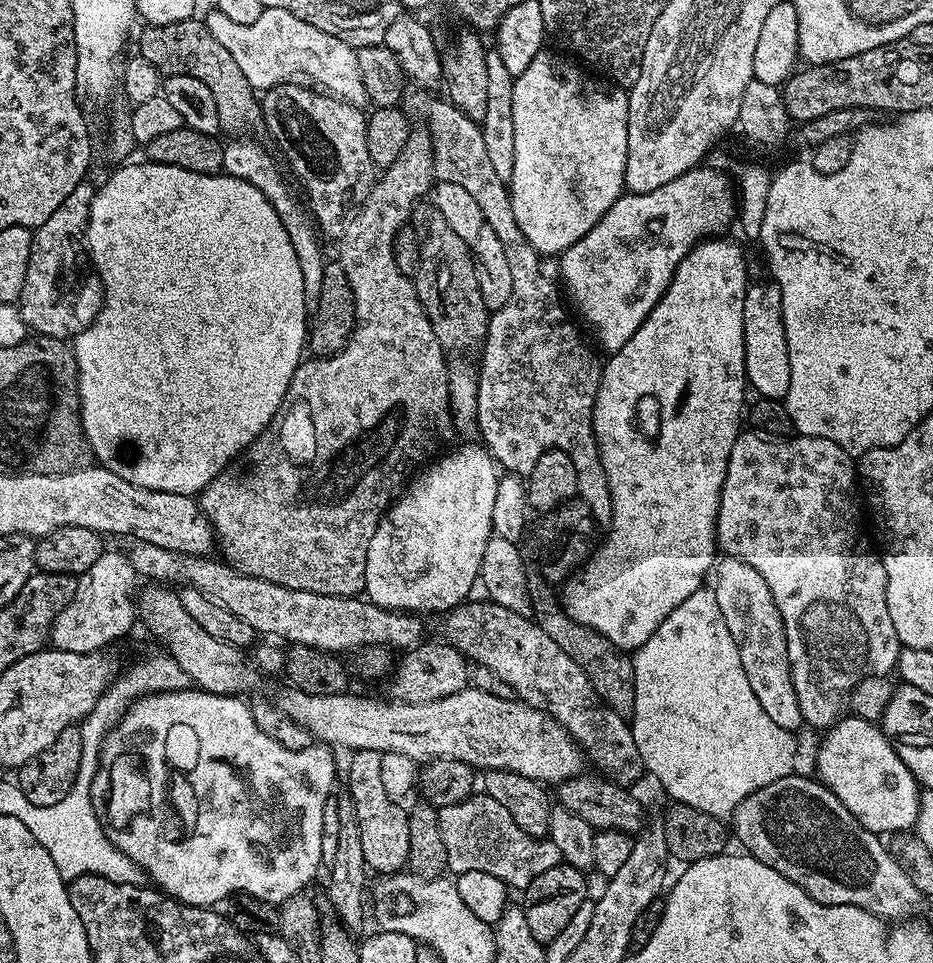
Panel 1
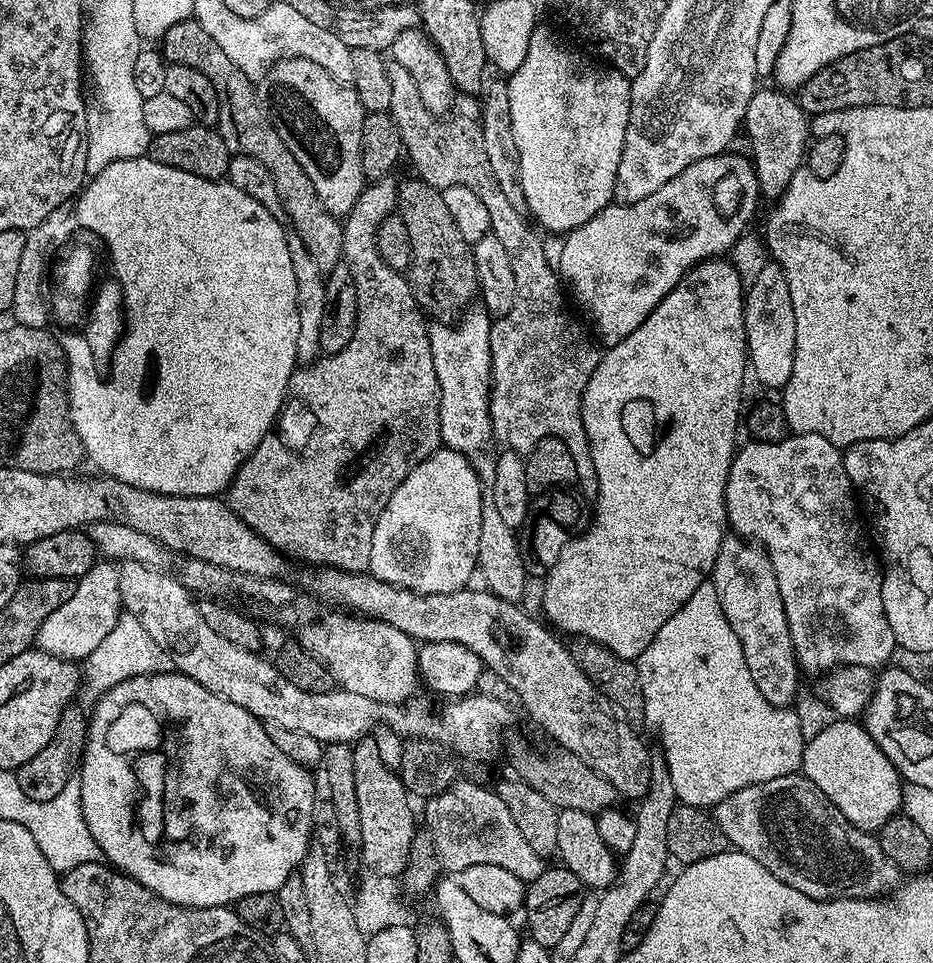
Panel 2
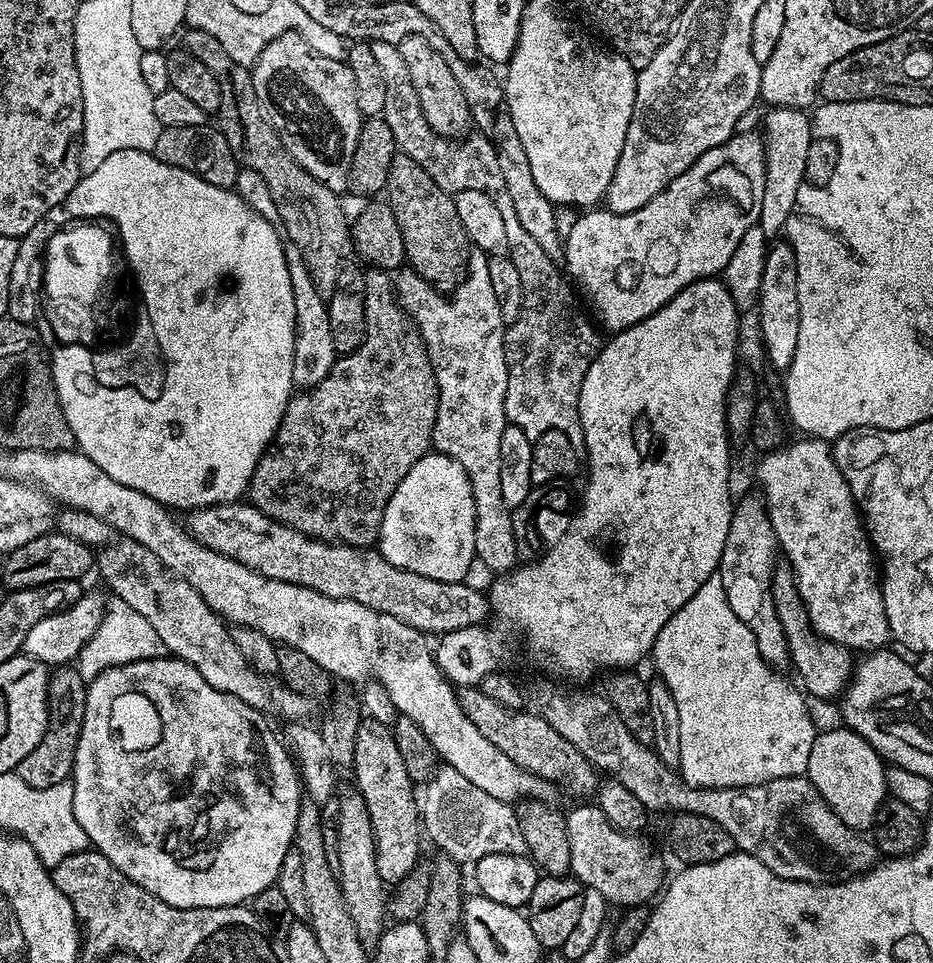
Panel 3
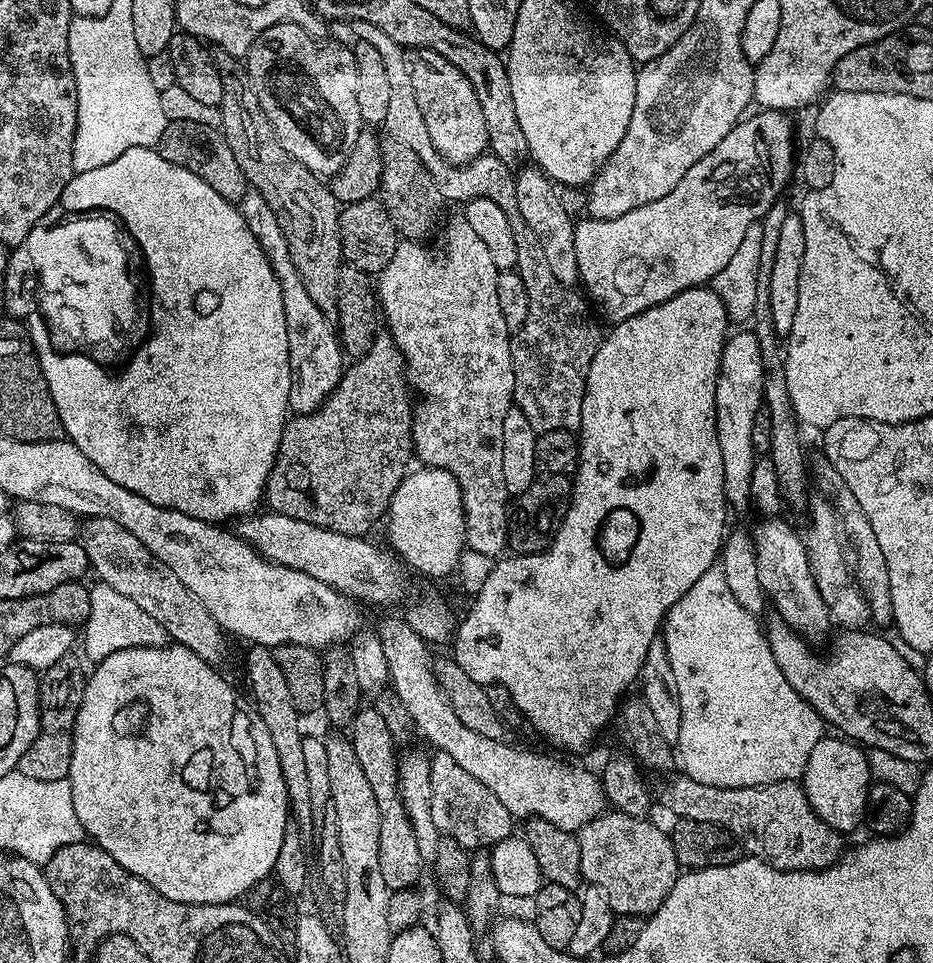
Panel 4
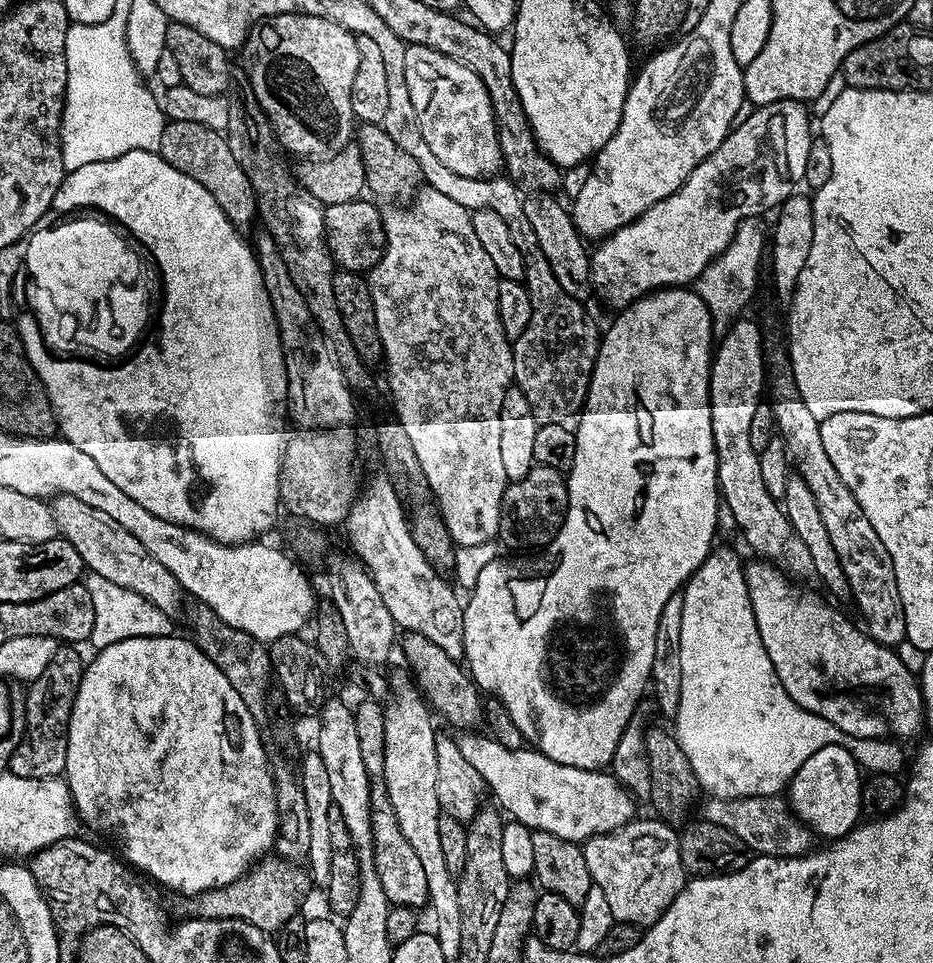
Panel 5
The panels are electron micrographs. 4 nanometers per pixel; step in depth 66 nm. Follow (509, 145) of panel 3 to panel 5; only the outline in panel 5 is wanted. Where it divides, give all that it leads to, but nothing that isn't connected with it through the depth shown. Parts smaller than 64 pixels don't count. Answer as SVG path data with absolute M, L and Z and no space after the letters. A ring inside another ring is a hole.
M537 192L524 200L526 218L530 218L530 226L538 237L538 246L542 246L542 254L546 254L546 262L550 262L550 270L554 270L554 278L558 278L558 286L566 290L575 300L587 301L592 286L592 261L589 249L584 249L585 241L582 239L576 223L572 221L572 213L555 200L555 195L548 192Z

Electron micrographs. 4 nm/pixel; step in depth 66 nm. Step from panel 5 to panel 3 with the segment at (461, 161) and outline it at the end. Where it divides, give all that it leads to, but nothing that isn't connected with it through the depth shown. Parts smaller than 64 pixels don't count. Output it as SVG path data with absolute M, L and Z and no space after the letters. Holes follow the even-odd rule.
M411 36L398 45L402 54L402 62L410 70L410 82L414 82L414 90L418 90L418 102L422 106L422 114L426 114L426 122L440 136L460 138L469 131L472 115L466 106L466 94L462 94L462 86L458 86L458 78L450 74L450 66L422 38Z

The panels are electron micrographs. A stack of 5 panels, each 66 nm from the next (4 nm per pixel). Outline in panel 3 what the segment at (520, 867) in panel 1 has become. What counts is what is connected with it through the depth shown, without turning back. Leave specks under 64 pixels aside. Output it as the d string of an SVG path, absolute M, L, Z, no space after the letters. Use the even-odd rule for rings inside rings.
M447 766L437 767L432 779L422 788L422 832L440 847L439 851L462 866L475 866L486 854L517 854L525 851L520 819L509 801L490 798L478 790L470 778Z

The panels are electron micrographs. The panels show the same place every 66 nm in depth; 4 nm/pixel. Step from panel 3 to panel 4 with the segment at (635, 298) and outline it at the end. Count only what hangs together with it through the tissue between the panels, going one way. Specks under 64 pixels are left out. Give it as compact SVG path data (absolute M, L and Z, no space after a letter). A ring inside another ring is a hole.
M760 110L757 113L757 116L749 115L747 118L741 119L740 123L734 125L730 130L730 134L726 134L726 138L722 138L722 142L718 142L718 146L714 146L714 150L710 150L710 154L698 158L698 162L694 162L694 166L690 166L690 170L686 170L686 174L682 174L682 182L678 182L678 186L674 186L674 190L670 190L670 194L662 194L662 198L658 198L654 202L646 202L646 206L638 206L638 210L630 210L630 214L622 214L622 218L610 218L609 220L584 218L575 225L574 258L578 260L578 270L580 271L579 283L581 285L584 284L585 289L583 288L583 291L589 297L592 295L596 299L597 306L612 319L612 322L634 318L634 314L642 314L642 310L652 308L655 304L666 302L670 298L674 298L691 288L707 285L726 266L730 258L734 258L738 254L738 246L741 245L746 230L752 224L757 223L761 217L764 217L772 204L777 203L781 199L780 191L787 186L788 179L794 176L792 124L788 121L791 119L789 113L786 112Z

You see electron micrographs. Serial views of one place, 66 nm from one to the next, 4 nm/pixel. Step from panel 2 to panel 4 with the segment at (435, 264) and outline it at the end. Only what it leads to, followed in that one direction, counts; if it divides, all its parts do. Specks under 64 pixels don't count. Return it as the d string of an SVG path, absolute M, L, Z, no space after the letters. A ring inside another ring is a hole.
M384 138L379 141L378 151L380 154L380 187L378 199L384 205L386 214L394 222L397 233L405 240L423 241L424 236L432 232L436 219L440 216L440 207L446 204L444 195L438 190L434 178L422 166L422 158L402 146L402 142L391 138Z

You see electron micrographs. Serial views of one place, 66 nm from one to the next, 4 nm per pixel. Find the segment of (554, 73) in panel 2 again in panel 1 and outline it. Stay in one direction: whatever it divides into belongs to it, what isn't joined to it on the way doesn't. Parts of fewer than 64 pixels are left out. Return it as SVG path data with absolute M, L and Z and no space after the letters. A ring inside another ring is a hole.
M542 50L534 58L534 62L530 62L530 66L526 66L526 70L522 70L522 74L514 79L514 170L512 171L511 180L507 181L508 197L510 198L510 206L514 212L514 222L518 222L518 230L522 230L522 234L526 238L526 242L530 242L530 246L535 252L539 252L541 257L553 258L559 257L570 246L574 246L574 242L578 242L578 238L582 238L590 229L595 226L602 218L602 214L606 214L606 210L610 210L610 206L614 206L614 202L618 197L625 195L624 175L626 174L626 154L628 153L628 92L623 87L613 86L611 83L603 82L599 84L596 80L584 76L585 69L583 67L575 68L568 60L563 60L560 56L555 56L549 50Z

